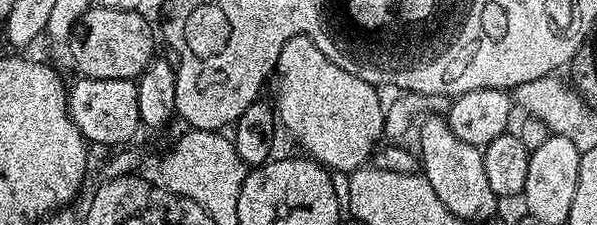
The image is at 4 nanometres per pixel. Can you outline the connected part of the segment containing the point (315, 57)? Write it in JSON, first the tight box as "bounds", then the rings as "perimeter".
{"bounds":[275,36,384,175],"perimeter":[[[303,36],[293,37],[286,43],[275,73],[276,116],[312,160],[334,174],[349,175],[372,158],[379,137],[384,134],[384,109],[376,86],[331,63],[310,37]]]}

